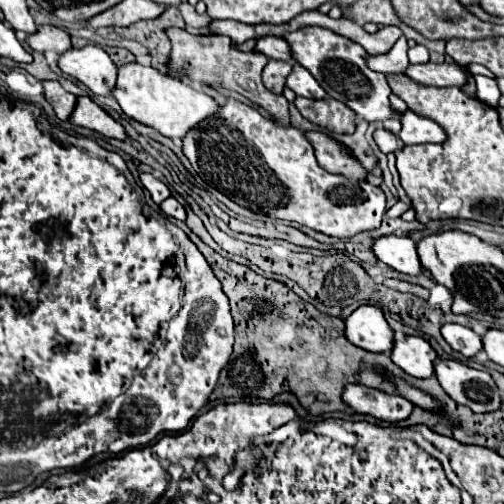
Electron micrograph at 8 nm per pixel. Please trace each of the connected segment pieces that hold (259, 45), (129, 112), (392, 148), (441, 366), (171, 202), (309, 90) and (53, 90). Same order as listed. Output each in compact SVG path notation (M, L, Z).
M273 35L261 37L261 39L257 39L257 43L255 43L255 49L253 49L253 51L263 53L263 55L267 55L269 59L293 61L293 59L291 59L291 53L289 53L289 45L287 45L281 37L273 37Z
M125 63L117 67L117 81L113 87L113 99L119 103L123 113L143 125L157 129L161 135L171 139L181 139L191 127L209 115L217 113L217 101L209 95L195 91L193 87L181 83L175 77L163 75L153 67L139 63Z
M379 127L379 129L373 133L373 137L375 137L375 143L379 145L379 149L381 149L385 155L387 155L387 153L401 151L401 149L405 147L405 143L403 143L397 135L389 133L389 131L383 129L383 127Z
M441 359L435 363L435 377L453 401L475 413L491 413L501 407L501 391L487 371L471 369L453 359Z
M167 197L163 203L161 203L161 211L169 217L175 217L179 221L185 221L185 209L177 203L175 197Z
M295 65L293 73L287 77L287 87L291 87L297 95L303 95L307 99L325 99L327 97L325 89L301 65Z
M43 81L43 87L45 87L45 99L51 103L51 107L55 109L57 117L61 121L67 121L75 109L75 103L77 103L77 97L67 93L59 81Z

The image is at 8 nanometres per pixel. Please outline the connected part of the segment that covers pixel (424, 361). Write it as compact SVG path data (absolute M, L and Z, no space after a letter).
M403 335L395 339L395 349L391 351L391 359L407 375L427 379L433 375L433 363L437 359L437 353L423 337Z

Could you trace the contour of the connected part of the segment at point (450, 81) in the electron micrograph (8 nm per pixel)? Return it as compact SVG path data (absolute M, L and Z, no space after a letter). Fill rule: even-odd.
M423 63L423 65L409 65L409 77L421 85L457 85L463 87L469 79L469 69L457 63Z

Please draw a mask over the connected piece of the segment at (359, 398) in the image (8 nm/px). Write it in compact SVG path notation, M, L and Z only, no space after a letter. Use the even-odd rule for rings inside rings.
M347 385L343 391L343 401L351 405L357 413L371 415L387 423L405 421L413 411L413 405L407 399L387 395L377 389L367 389L363 385Z

